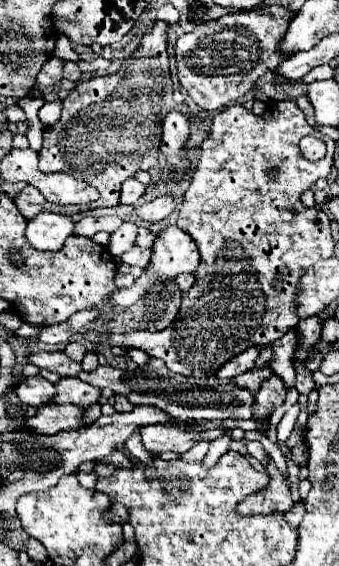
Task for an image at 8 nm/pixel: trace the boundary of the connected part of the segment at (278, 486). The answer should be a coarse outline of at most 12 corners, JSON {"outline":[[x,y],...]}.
{"outline":[[268,457],[268,485],[238,503],[238,513],[288,511],[286,477]]}

